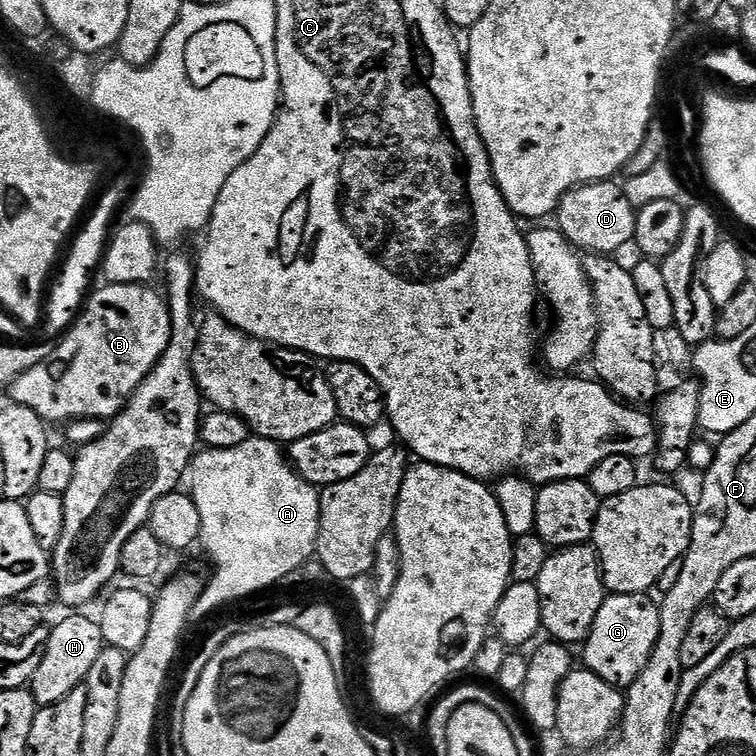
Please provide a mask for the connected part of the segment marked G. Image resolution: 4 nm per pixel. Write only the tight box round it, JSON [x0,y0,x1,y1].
[586,592,660,685]

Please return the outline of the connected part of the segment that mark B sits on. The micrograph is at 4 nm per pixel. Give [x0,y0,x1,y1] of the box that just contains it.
[10,283,172,422]

